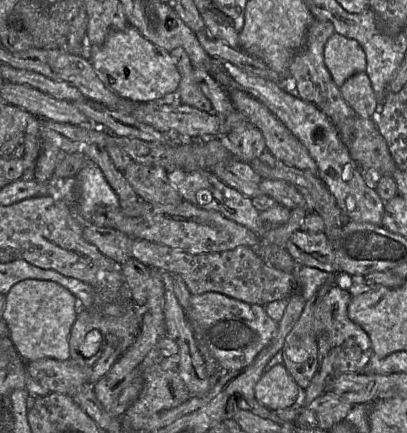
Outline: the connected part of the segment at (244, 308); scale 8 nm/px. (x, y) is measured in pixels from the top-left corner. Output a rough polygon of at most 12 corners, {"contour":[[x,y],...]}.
{"contour":[[217,292],[185,314],[220,373],[248,366],[278,322]]}

